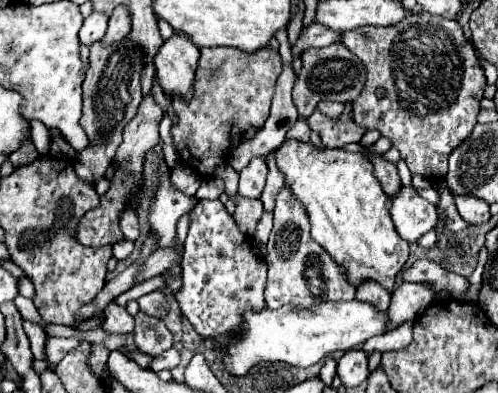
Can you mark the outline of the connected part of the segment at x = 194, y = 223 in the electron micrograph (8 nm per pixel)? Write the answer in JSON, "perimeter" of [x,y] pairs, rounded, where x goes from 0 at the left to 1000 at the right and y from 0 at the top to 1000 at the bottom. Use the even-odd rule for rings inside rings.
{"perimeter":[[[406,506],[394,517],[394,527],[382,542],[382,583],[369,623],[369,654],[365,654],[365,695],[369,695],[369,730],[357,746],[357,776],[365,786],[365,802],[386,822],[394,847],[406,863],[430,863],[442,852],[454,852],[470,842],[486,802],[502,786],[530,786],[530,725],[534,725],[534,664],[510,644],[506,608],[490,598],[466,547],[458,547],[450,517],[442,506],[418,511]]]}

